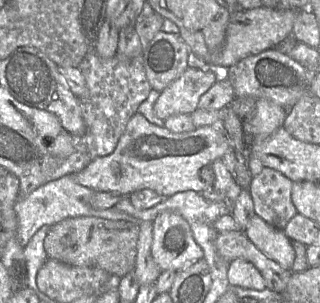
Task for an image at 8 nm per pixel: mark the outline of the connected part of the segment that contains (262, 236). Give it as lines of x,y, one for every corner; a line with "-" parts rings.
255,214
247,223
244,233
268,258
278,262
286,270
291,269
295,251
282,229
270,225

